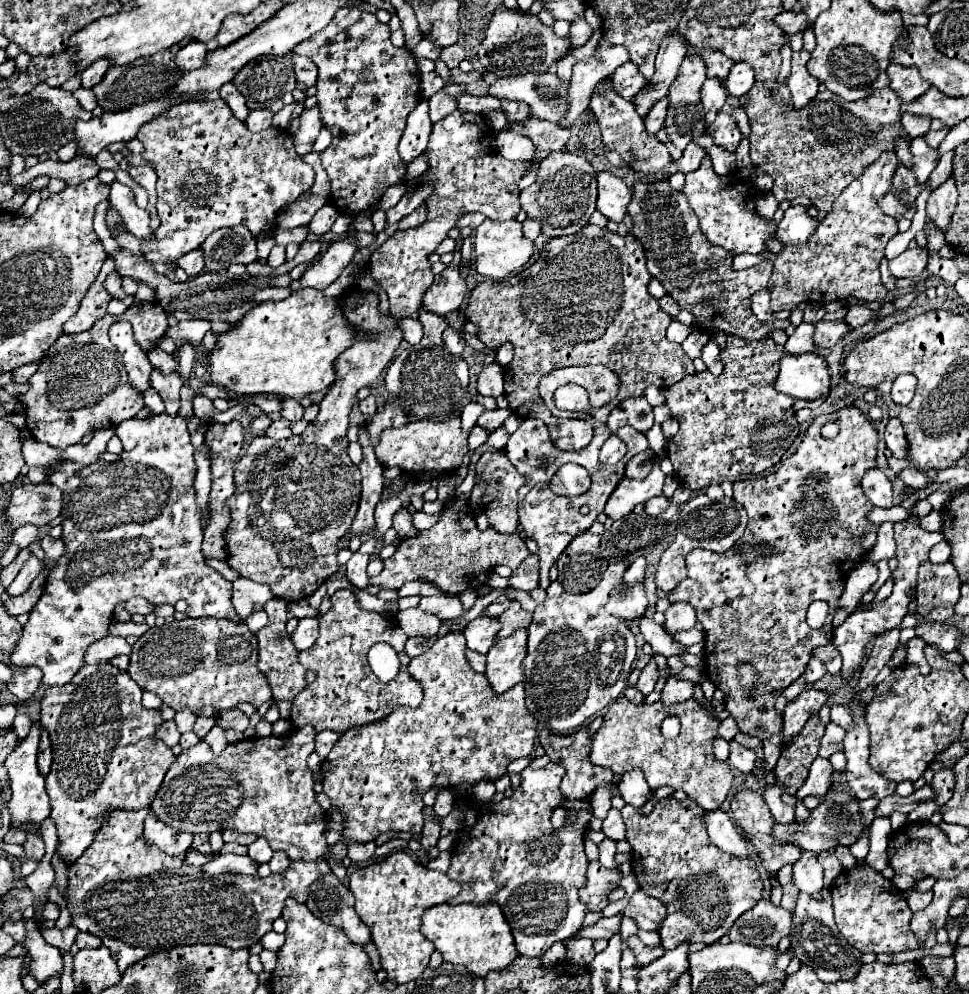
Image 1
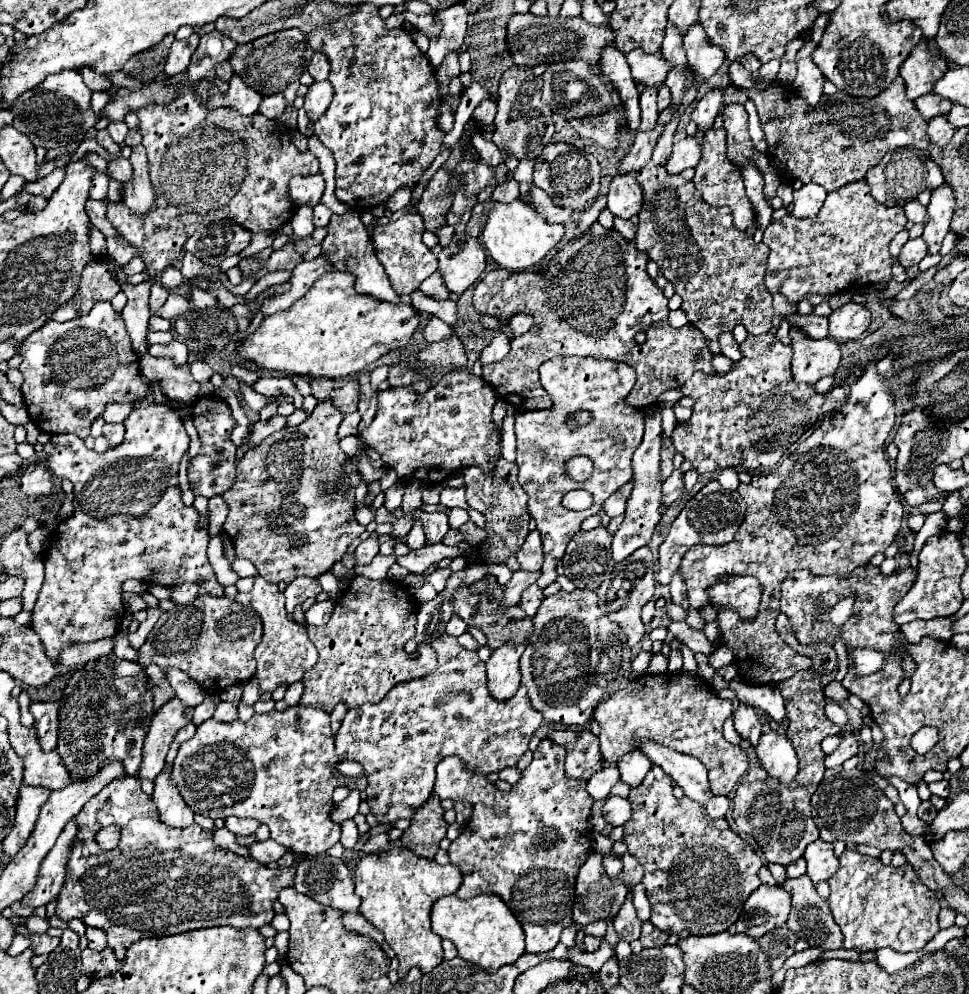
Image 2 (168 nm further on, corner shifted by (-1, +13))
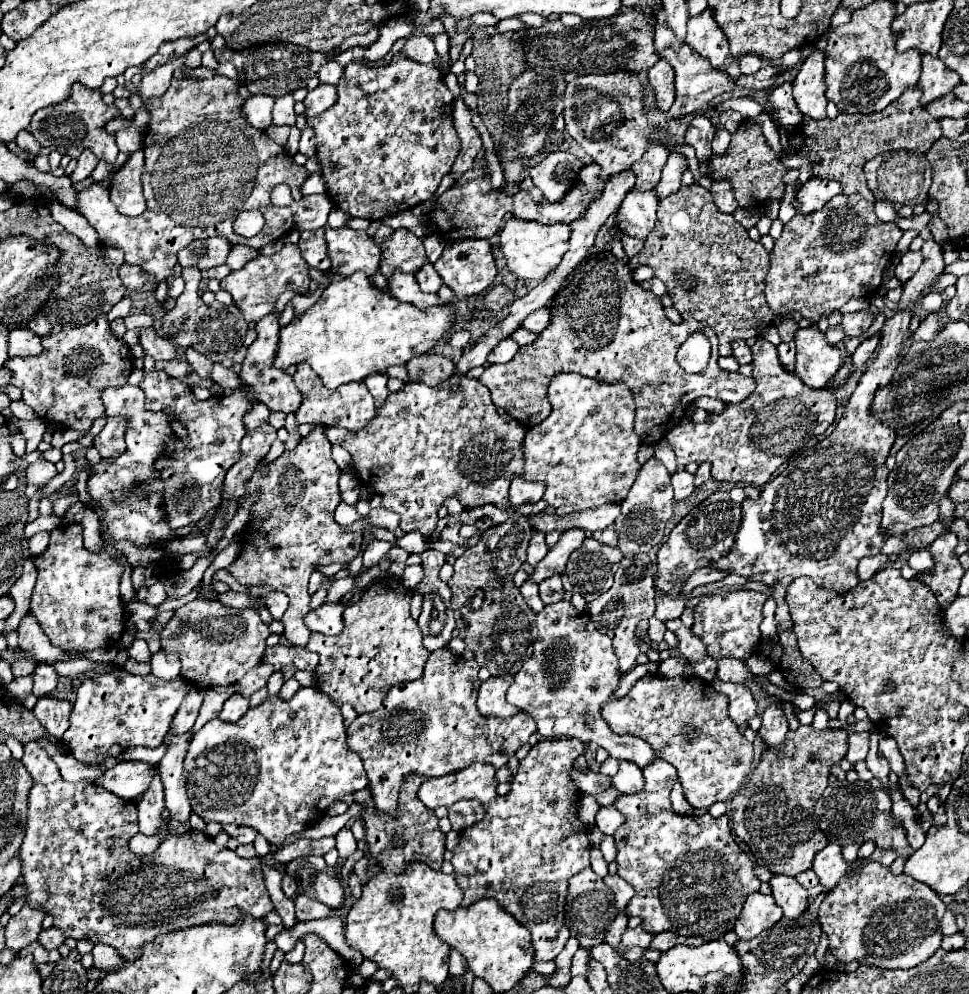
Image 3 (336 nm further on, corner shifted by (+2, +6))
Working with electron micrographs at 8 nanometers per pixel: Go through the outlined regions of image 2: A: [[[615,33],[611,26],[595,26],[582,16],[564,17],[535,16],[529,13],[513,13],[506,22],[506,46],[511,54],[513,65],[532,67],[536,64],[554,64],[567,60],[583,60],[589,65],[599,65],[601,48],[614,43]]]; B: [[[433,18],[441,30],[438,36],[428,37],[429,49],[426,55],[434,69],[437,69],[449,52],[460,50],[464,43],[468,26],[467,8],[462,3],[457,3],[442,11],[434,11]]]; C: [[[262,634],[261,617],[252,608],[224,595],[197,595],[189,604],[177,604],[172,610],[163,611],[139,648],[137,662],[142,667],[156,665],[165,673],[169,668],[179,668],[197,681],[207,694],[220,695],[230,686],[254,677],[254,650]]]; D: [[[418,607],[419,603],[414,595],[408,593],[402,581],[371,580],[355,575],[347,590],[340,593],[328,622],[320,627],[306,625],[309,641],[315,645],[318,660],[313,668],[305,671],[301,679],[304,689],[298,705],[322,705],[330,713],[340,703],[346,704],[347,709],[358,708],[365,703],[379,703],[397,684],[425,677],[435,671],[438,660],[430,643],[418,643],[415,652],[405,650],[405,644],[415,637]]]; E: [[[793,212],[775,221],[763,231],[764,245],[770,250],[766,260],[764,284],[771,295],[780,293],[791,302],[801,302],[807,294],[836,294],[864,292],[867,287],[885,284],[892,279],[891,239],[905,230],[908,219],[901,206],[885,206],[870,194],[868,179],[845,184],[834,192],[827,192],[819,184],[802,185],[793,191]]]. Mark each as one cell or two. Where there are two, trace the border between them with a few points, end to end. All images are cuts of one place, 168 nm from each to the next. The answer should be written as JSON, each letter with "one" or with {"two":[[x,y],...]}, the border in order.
{"A":"one","B":"one","C":"one","D":"one","E":{"two":[[828,193],[814,219],[798,218],[790,214]]}}

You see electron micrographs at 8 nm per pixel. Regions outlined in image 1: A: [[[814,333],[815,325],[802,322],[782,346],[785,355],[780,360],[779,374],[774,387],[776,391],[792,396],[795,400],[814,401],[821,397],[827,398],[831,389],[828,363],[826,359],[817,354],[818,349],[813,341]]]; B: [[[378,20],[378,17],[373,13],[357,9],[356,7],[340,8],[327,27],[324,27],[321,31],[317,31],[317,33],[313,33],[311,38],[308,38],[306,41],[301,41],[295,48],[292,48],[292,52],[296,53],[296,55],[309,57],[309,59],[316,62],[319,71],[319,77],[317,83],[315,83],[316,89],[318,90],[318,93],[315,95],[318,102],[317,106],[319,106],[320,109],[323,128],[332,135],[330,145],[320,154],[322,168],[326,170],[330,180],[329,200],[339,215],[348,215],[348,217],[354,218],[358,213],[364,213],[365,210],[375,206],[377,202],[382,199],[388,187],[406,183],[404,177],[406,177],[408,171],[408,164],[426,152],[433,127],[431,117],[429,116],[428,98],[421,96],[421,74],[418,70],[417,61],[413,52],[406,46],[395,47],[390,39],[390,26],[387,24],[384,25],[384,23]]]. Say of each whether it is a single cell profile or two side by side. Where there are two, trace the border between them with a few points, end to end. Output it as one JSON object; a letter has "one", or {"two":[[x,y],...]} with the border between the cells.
{"A":{"two":[[816,352],[800,354],[785,354]]},"B":{"two":[[422,97],[409,112],[404,130],[398,141],[398,154],[407,164]]}}

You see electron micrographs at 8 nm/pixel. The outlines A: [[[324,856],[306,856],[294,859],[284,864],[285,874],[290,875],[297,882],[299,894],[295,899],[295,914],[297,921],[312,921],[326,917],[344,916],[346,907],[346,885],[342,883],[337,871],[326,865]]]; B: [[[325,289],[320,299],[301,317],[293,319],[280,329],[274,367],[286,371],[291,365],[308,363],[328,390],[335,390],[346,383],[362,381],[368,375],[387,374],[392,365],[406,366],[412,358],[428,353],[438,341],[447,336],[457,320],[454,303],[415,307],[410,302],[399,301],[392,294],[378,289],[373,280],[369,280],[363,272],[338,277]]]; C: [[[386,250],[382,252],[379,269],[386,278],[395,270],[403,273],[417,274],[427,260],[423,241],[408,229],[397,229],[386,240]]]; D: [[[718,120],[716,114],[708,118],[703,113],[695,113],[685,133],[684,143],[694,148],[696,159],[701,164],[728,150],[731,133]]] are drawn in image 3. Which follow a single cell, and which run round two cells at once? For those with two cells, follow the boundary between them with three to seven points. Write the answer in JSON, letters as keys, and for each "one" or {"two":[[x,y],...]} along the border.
{"A":{"two":[[299,894],[303,893],[314,901],[318,900],[329,907],[340,907],[343,909]]},"B":"one","C":"one","D":{"two":[[709,117],[714,127],[714,136],[711,141],[712,153],[714,155]]}}

